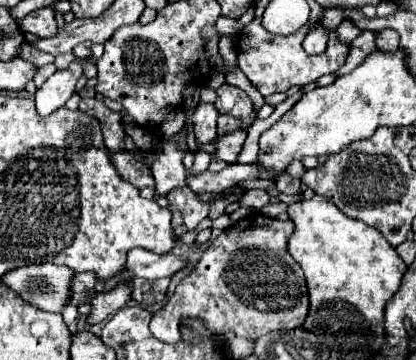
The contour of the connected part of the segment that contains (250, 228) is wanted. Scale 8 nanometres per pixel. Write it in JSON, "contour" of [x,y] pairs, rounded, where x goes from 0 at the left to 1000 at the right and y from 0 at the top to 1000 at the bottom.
{"contour":[[[608,589],[603,600],[584,606],[579,617],[560,622],[555,633],[536,639],[517,667],[502,672],[502,689],[488,700],[483,722],[474,728],[474,744],[430,783],[421,800],[421,817],[406,828],[406,839],[382,856],[368,872],[363,889],[363,922],[392,944],[416,950],[435,939],[430,922],[430,883],[435,878],[474,878],[493,894],[502,922],[512,928],[546,928],[560,922],[584,939],[627,939],[632,928],[647,928],[656,917],[709,917],[724,911],[724,900],[738,883],[743,867],[743,817],[733,794],[733,767],[724,739],[700,717],[690,700],[690,661],[704,650],[704,617],[700,611],[666,611],[647,606],[637,594]]]}

